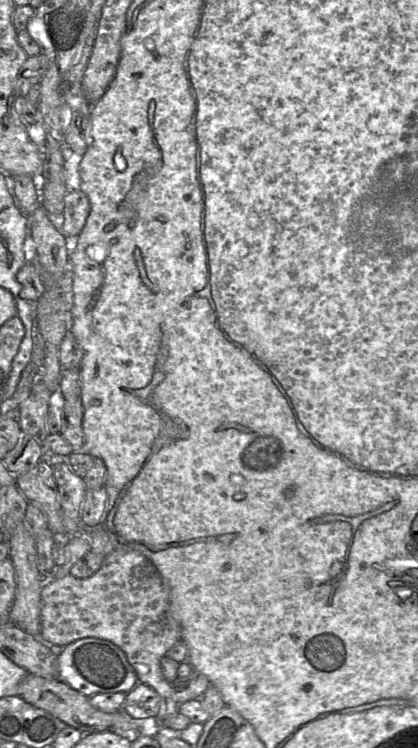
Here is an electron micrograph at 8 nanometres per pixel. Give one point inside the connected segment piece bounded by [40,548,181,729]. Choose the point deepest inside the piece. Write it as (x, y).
(126, 602)

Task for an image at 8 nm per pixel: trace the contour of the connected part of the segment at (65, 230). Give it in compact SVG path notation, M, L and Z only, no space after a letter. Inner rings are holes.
M68 189L64 197L61 232L65 237L76 237L85 226L90 213L90 202L81 189Z

